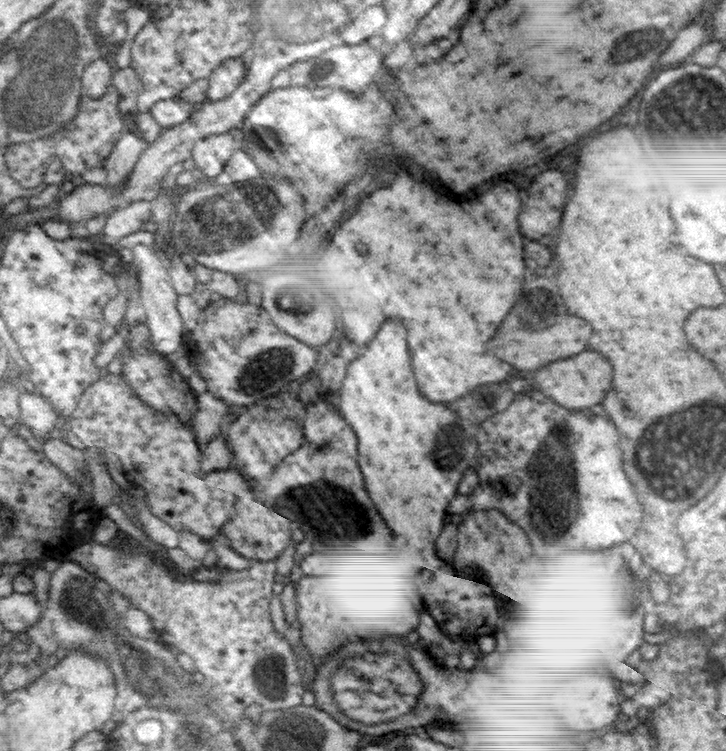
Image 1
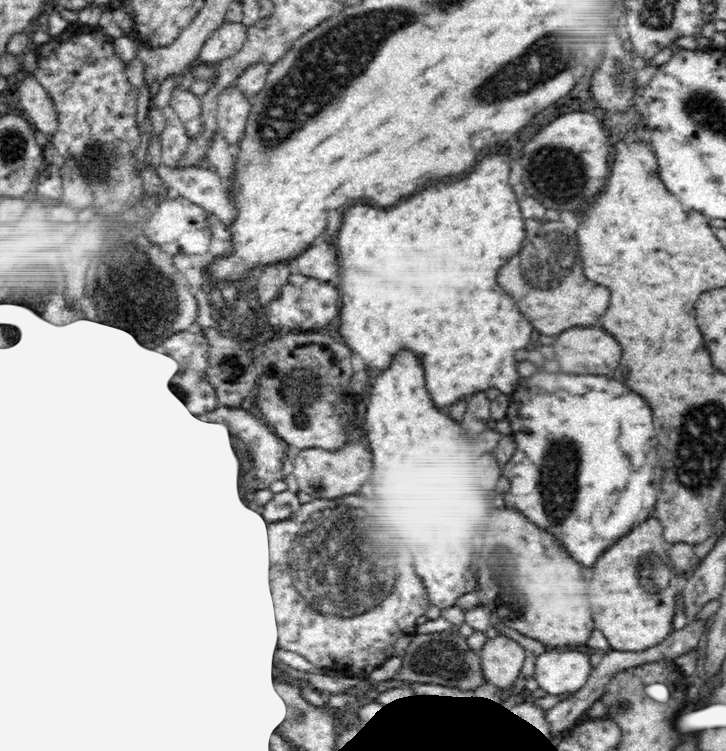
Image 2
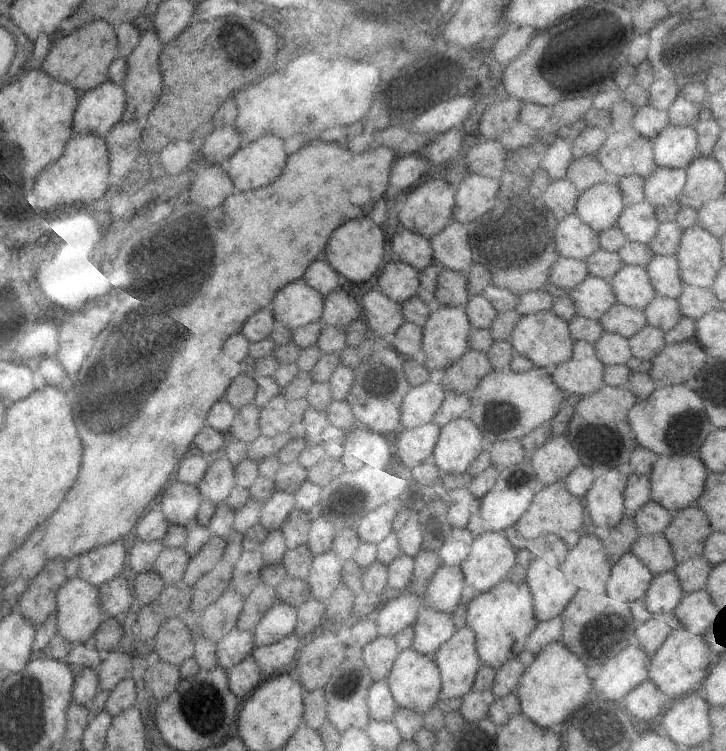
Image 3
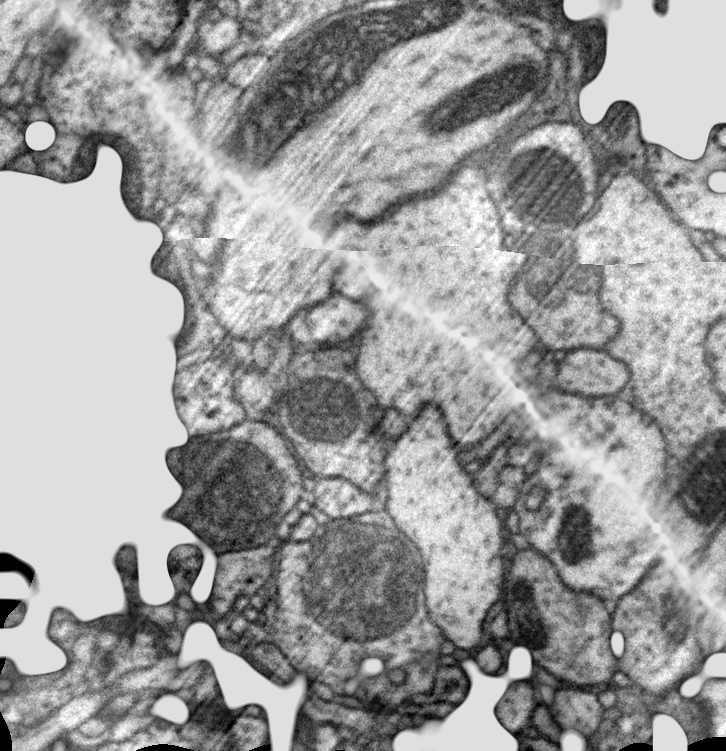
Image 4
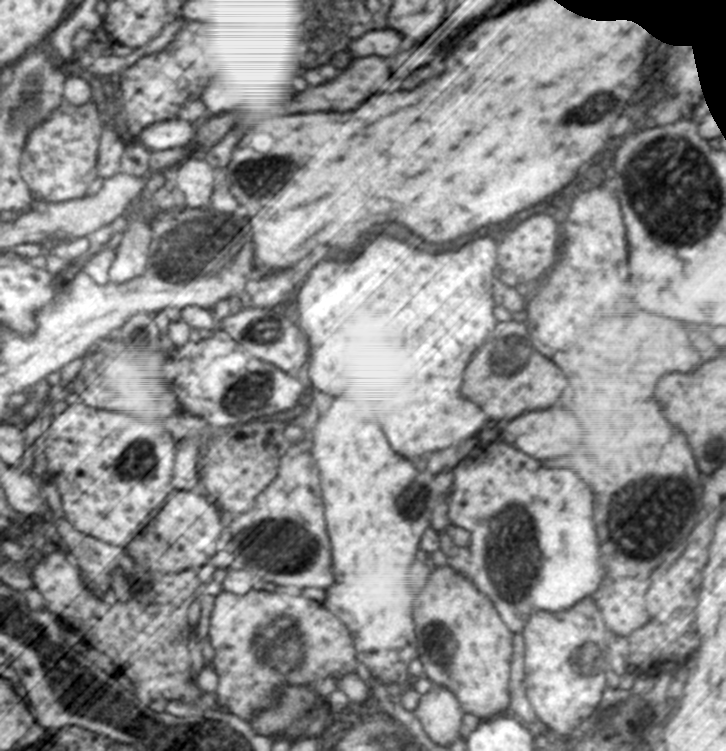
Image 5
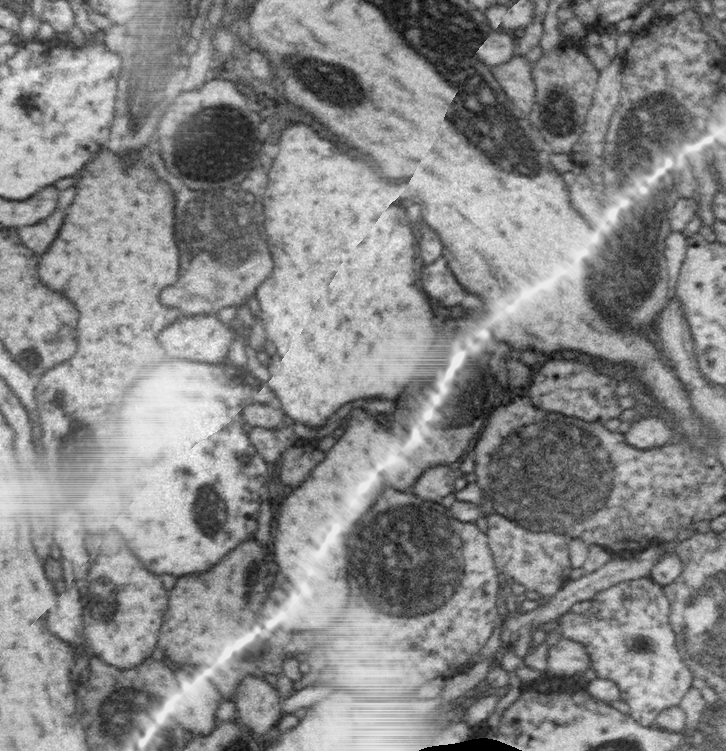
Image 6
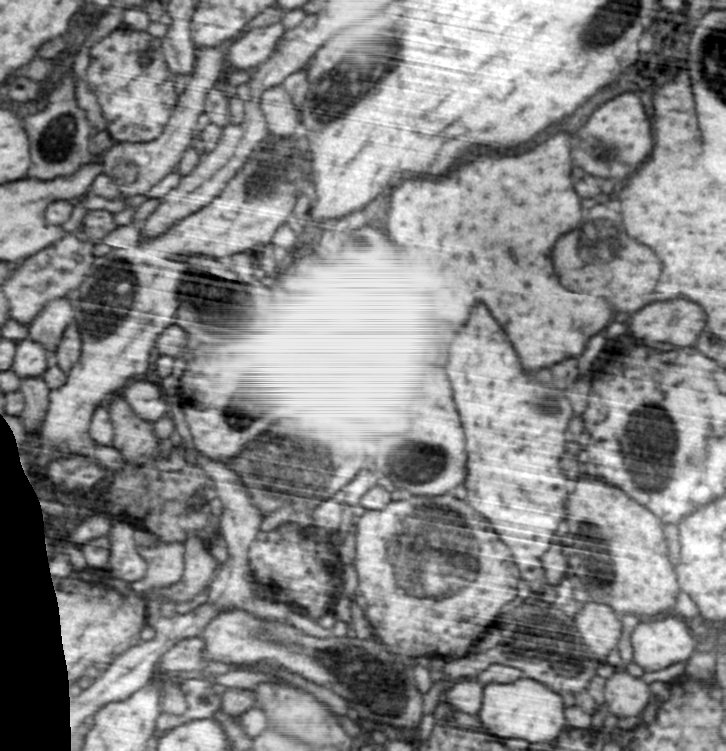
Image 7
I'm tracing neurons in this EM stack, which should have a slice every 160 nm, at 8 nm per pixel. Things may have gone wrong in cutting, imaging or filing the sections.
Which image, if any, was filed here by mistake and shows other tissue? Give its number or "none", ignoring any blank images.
3

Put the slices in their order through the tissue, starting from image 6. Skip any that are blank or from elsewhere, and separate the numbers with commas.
6, 4, 2, 7, 5, 1

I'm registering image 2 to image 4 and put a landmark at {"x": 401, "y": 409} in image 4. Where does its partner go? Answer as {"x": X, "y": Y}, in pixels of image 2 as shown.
{"x": 376, "y": 386}

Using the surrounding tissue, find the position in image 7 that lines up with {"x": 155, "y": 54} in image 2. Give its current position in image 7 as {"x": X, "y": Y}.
{"x": 200, "y": 47}

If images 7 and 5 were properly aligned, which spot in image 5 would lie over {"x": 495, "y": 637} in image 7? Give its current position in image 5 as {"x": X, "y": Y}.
{"x": 330, "y": 733}

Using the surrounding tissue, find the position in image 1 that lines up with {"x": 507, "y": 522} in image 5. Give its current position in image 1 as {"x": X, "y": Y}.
{"x": 539, "y": 478}

